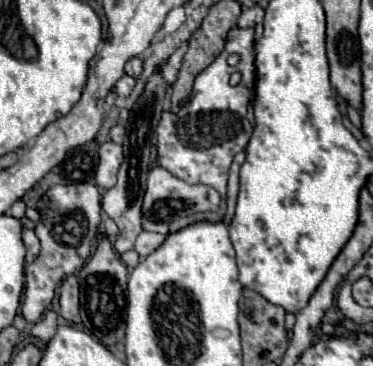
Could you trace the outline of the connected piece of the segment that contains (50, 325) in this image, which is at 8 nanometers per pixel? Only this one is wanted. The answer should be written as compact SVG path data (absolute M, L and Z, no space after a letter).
M46 313L32 329L32 335L36 335L38 339L42 341L50 341L56 333L56 327L58 327L58 321L56 321L56 313Z

